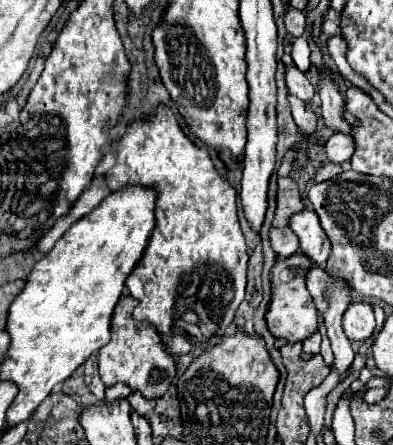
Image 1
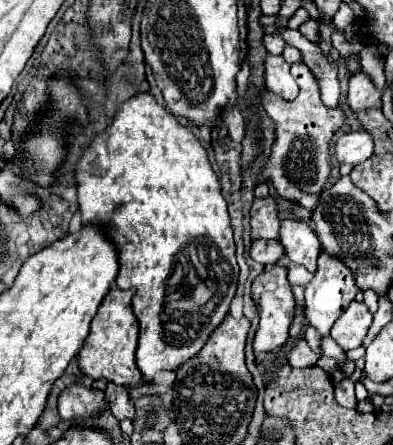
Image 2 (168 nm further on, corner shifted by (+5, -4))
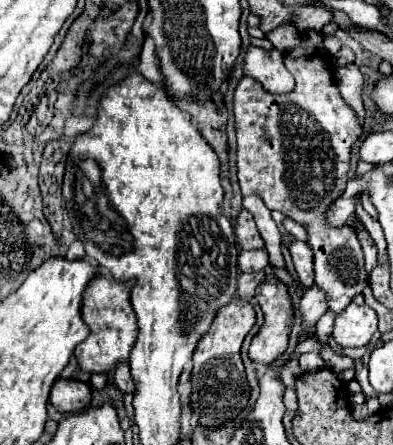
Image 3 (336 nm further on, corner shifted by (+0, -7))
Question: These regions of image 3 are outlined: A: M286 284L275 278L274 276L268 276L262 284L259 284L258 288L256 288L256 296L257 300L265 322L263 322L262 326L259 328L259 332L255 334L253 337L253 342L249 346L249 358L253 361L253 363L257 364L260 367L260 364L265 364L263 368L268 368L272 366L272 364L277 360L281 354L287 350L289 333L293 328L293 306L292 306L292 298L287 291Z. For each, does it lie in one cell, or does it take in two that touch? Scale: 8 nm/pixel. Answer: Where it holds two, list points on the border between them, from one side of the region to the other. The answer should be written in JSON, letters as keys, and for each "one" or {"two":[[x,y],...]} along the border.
{"A":"one"}

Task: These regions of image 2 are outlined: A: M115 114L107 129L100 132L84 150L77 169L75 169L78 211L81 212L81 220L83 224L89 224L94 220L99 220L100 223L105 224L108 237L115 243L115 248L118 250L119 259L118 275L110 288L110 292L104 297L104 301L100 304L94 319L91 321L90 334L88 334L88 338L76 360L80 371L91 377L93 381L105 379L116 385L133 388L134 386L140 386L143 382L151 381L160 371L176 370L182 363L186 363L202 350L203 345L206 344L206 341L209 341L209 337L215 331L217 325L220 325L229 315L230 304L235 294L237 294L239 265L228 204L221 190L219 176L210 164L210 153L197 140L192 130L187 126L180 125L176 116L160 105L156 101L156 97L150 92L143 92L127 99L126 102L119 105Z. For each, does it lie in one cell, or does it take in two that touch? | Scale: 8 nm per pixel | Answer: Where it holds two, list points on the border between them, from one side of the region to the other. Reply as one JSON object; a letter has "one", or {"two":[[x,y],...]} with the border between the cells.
{"A":{"two":[[113,283],[133,292],[130,304],[138,323],[135,362],[143,381]]}}

